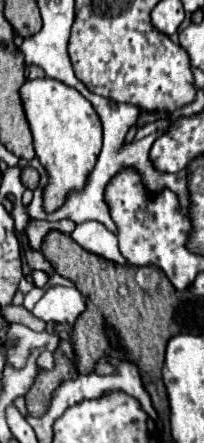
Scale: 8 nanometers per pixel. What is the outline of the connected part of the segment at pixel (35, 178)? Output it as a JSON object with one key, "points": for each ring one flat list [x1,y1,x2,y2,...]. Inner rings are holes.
{"points":[[28,166,28,168,24,168,21,172,21,181,27,189,35,190,40,181,40,174,36,168,32,168,32,166]]}

